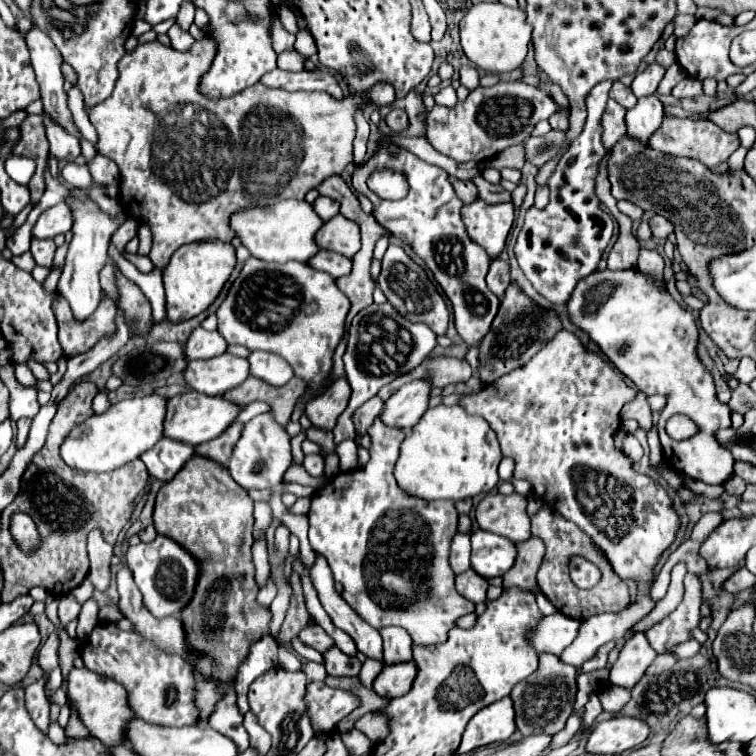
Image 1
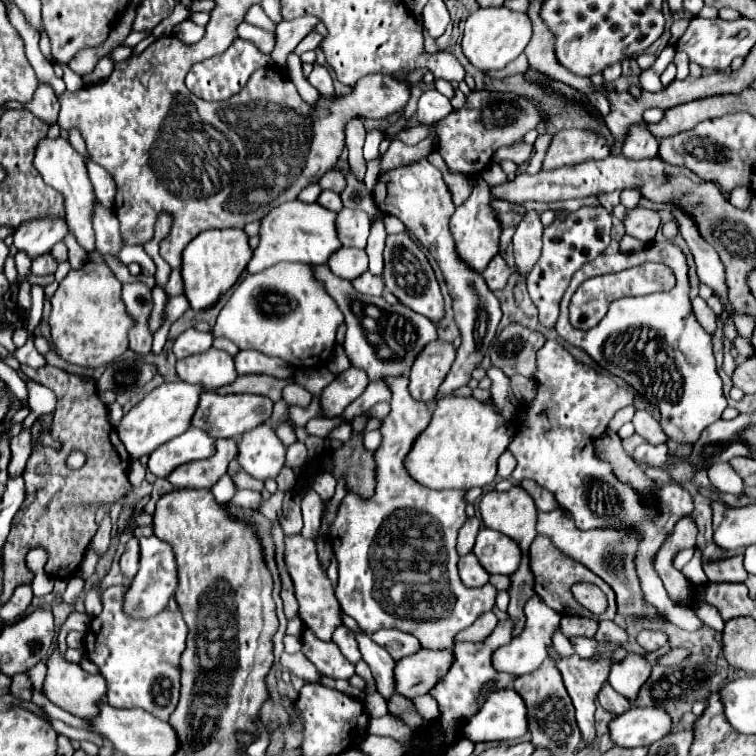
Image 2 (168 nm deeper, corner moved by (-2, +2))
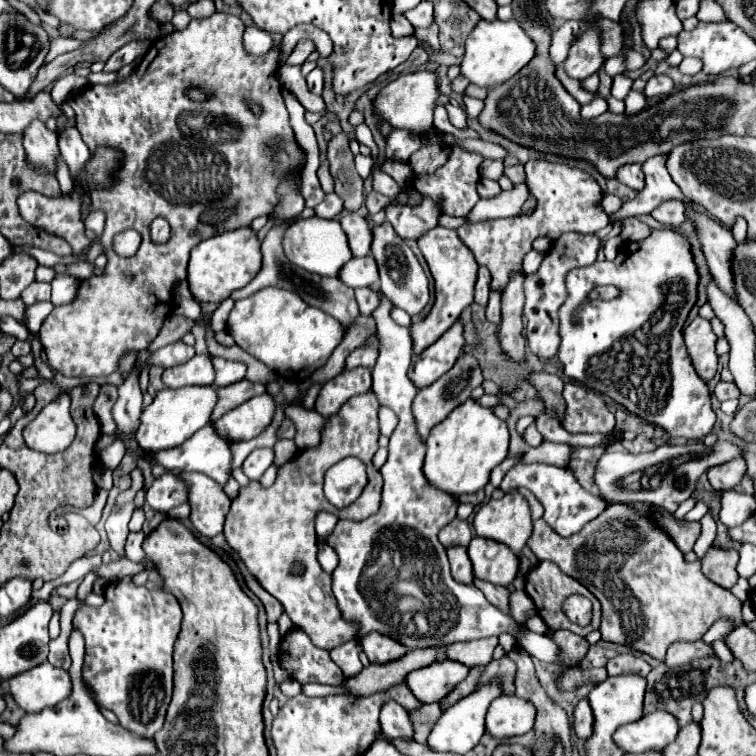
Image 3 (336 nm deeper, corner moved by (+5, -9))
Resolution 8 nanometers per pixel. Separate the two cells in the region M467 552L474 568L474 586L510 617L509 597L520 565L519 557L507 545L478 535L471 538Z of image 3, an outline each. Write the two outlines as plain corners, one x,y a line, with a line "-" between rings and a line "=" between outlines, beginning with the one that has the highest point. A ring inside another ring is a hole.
478,535
467,546
475,578
491,584
512,588
519,569
519,557
511,548
=
475,578
474,586
482,591
491,604
496,605
498,609
501,609
502,613
507,614
508,617
511,616
509,614
511,588
491,584
488,581
479,580
479,578

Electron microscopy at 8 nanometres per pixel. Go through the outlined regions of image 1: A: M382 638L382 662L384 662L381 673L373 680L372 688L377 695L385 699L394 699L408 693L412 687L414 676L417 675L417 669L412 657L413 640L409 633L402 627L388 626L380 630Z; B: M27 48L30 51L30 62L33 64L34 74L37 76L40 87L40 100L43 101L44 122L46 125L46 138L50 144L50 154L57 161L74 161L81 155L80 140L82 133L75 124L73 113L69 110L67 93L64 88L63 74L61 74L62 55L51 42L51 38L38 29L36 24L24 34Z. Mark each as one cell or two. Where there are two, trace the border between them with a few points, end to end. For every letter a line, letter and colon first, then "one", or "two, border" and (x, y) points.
A: two, border (412, 660), (398, 663), (384, 665)
B: two, border (44, 114), (62, 126), (80, 139)

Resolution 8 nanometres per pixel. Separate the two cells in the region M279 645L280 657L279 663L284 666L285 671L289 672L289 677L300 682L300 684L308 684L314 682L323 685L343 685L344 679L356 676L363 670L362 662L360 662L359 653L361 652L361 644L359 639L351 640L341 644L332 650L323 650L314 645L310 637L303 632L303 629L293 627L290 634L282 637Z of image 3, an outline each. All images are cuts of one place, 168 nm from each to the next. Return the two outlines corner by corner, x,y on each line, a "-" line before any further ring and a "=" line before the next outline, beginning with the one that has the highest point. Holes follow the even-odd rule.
293,627
290,634
282,637
279,645
279,663
289,672
289,677
308,684
343,685
345,676
330,657
329,650
314,645
303,629
=
359,639
345,642
345,644
341,644
329,652
334,663
336,663
340,671
344,673
345,679
356,676
357,673
363,670
359,657
359,653
361,652

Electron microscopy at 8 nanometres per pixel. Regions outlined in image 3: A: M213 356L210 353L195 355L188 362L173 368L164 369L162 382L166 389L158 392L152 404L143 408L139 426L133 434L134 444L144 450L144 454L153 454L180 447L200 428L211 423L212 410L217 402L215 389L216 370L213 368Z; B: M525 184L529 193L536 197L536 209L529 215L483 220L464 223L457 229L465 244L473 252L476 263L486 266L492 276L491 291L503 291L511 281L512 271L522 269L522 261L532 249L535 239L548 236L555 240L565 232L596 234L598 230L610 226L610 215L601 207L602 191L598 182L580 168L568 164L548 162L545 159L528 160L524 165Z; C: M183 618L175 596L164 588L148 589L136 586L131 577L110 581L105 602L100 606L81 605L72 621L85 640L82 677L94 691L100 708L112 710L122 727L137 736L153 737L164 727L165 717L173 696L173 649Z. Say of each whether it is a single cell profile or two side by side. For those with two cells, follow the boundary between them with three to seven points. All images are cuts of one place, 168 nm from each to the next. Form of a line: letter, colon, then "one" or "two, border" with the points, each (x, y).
A: two, border (214, 387), (209, 385), (183, 385), (167, 388)
B: one
C: one

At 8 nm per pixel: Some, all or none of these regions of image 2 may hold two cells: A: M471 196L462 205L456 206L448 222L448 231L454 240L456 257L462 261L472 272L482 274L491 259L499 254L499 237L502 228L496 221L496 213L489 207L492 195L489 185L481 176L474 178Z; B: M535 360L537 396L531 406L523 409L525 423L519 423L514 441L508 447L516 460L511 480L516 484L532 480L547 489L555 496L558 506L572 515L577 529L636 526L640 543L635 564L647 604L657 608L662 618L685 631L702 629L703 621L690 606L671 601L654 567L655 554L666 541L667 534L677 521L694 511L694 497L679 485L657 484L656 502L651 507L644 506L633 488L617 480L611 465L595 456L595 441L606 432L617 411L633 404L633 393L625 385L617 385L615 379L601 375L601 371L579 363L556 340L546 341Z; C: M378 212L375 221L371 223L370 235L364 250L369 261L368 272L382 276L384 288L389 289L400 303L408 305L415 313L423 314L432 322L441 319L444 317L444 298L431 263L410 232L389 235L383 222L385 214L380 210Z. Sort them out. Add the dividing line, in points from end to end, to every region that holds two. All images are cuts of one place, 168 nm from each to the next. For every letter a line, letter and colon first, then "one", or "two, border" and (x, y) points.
A: one
B: one
C: two, border (388, 234), (385, 238), (382, 252), (382, 275)

